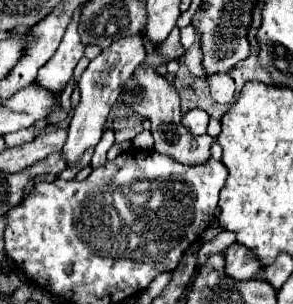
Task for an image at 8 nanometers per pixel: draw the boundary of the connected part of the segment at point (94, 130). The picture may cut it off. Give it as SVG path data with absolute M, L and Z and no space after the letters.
M135 34L135 36L125 36L123 40L115 40L115 44L111 44L109 48L105 48L95 60L89 62L89 66L85 68L85 72L79 78L79 90L81 90L81 102L73 112L69 130L67 130L67 142L63 146L63 156L67 158L69 166L75 164L75 160L91 146L97 146L103 134L103 124L109 118L111 106L115 104L123 80L127 80L127 76L131 76L131 72L145 60L145 44L143 44L143 34Z

